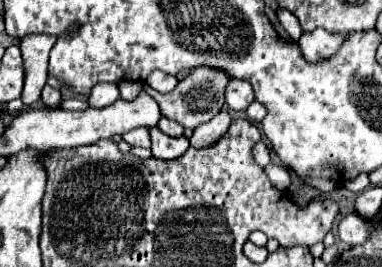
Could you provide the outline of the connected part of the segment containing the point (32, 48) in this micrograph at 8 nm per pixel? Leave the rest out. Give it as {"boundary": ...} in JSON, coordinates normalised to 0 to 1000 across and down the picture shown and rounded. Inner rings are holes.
{"boundary":[[[81,127],[65,135],[50,165],[60,232],[65,232],[65,322],[55,375],[60,390],[86,390],[102,375],[107,337],[123,300],[123,225],[128,225],[128,187],[144,165],[144,135],[118,127]]]}

